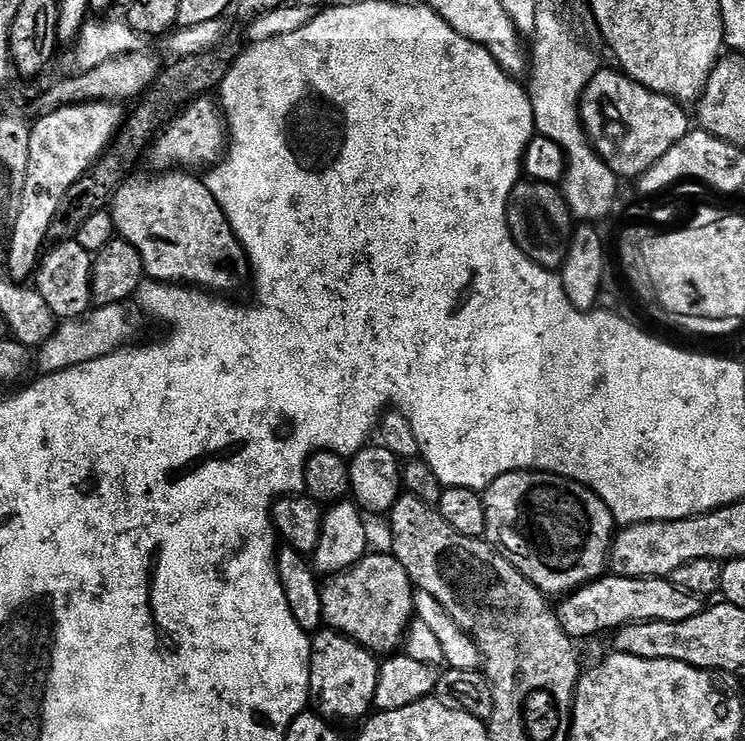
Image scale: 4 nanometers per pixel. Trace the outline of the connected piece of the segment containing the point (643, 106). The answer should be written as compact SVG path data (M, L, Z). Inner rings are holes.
M601 67L594 78L590 78L580 99L580 120L588 141L617 178L639 178L690 131L690 124L681 101L658 94L612 68Z

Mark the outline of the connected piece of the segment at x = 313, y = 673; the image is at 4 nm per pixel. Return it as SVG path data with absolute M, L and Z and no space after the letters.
M320 630L311 637L311 642L310 690L315 711L329 722L359 721L375 702L381 661L367 648L343 636L341 632Z

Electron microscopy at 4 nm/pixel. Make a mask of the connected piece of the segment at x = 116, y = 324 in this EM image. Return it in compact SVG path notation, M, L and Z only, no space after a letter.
M106 304L93 307L87 316L82 316L79 320L63 321L52 336L46 338L44 344L39 345L38 364L40 360L41 368L39 371L44 374L61 372L82 362L94 362L94 358L102 358L125 347L132 336L132 320L128 317L126 309L124 304Z

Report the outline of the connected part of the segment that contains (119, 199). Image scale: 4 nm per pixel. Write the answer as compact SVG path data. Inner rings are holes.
M168 170L157 176L160 176L157 180L129 178L120 185L110 205L116 236L130 242L130 246L142 254L145 273L153 281L195 286L213 294L236 294L232 292L238 291L247 280L249 283L250 265L222 206L218 206L218 198L214 198L207 183L191 171Z

